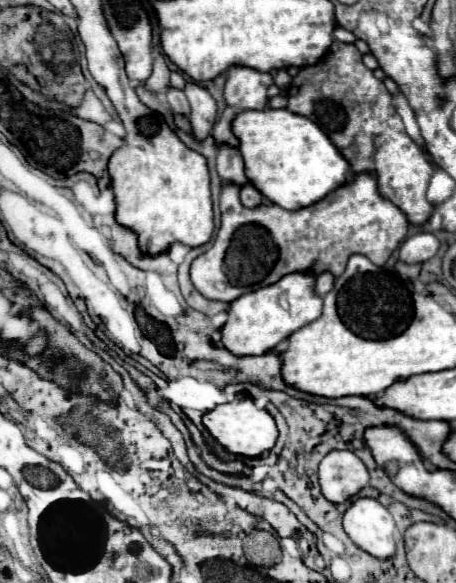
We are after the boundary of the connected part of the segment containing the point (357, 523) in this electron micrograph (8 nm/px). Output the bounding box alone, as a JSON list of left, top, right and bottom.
[343,499,395,559]

